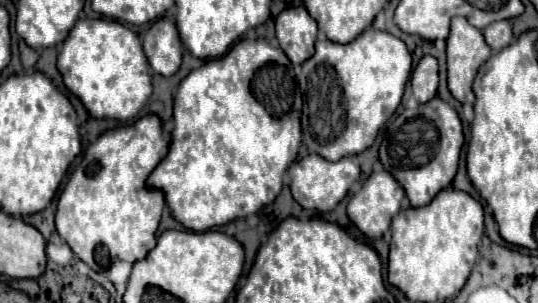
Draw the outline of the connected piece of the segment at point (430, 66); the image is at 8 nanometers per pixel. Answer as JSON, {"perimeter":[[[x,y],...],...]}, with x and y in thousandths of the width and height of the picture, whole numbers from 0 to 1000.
{"perimeter":[[[786,185],[783,205],[771,218],[764,244],[764,297],[775,337],[790,343],[794,330],[809,323],[812,310],[812,277],[816,277],[816,218],[805,185]]]}

